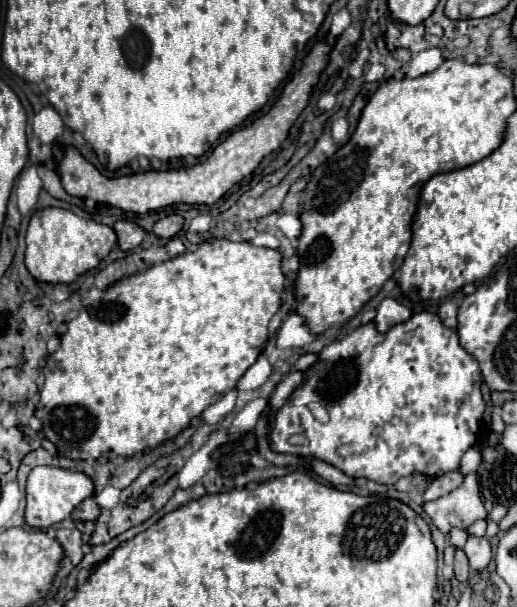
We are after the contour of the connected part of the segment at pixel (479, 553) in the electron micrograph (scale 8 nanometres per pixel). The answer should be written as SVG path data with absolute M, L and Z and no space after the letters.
M469 537L463 551L467 553L467 559L473 571L487 569L491 561L491 543L487 537Z

